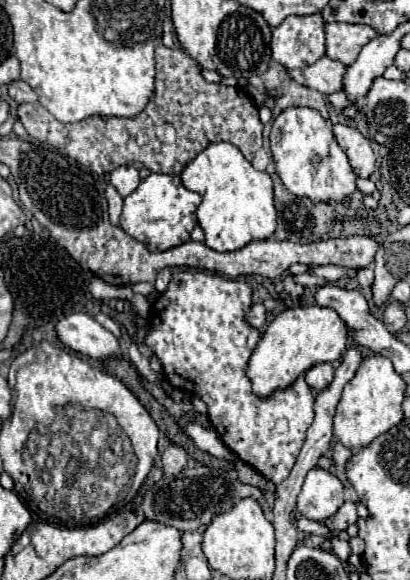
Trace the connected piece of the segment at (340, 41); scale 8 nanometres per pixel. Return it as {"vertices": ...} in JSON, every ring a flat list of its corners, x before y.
{"vertices":[[332,22,326,24,326,56,340,60,342,64,350,66,360,50,378,36,378,32,372,26,366,24,344,24,344,22]]}

